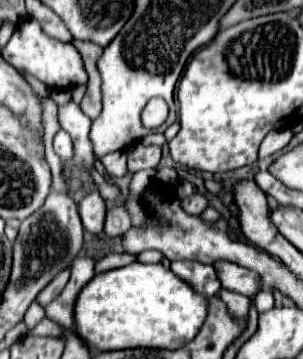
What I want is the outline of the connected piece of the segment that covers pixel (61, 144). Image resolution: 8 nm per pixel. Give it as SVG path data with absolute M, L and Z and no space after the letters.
M58 131L54 135L54 151L64 163L74 157L74 145L72 145L72 139L70 139L70 135L66 131Z

